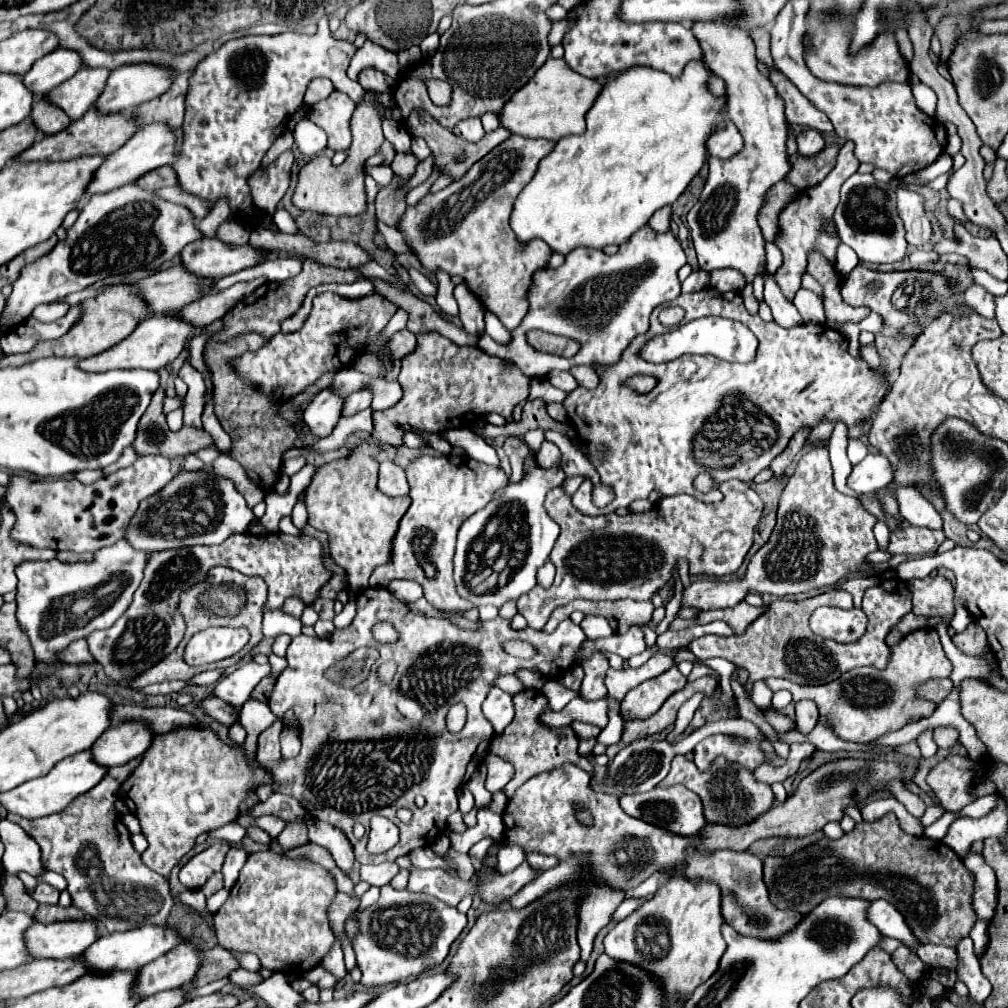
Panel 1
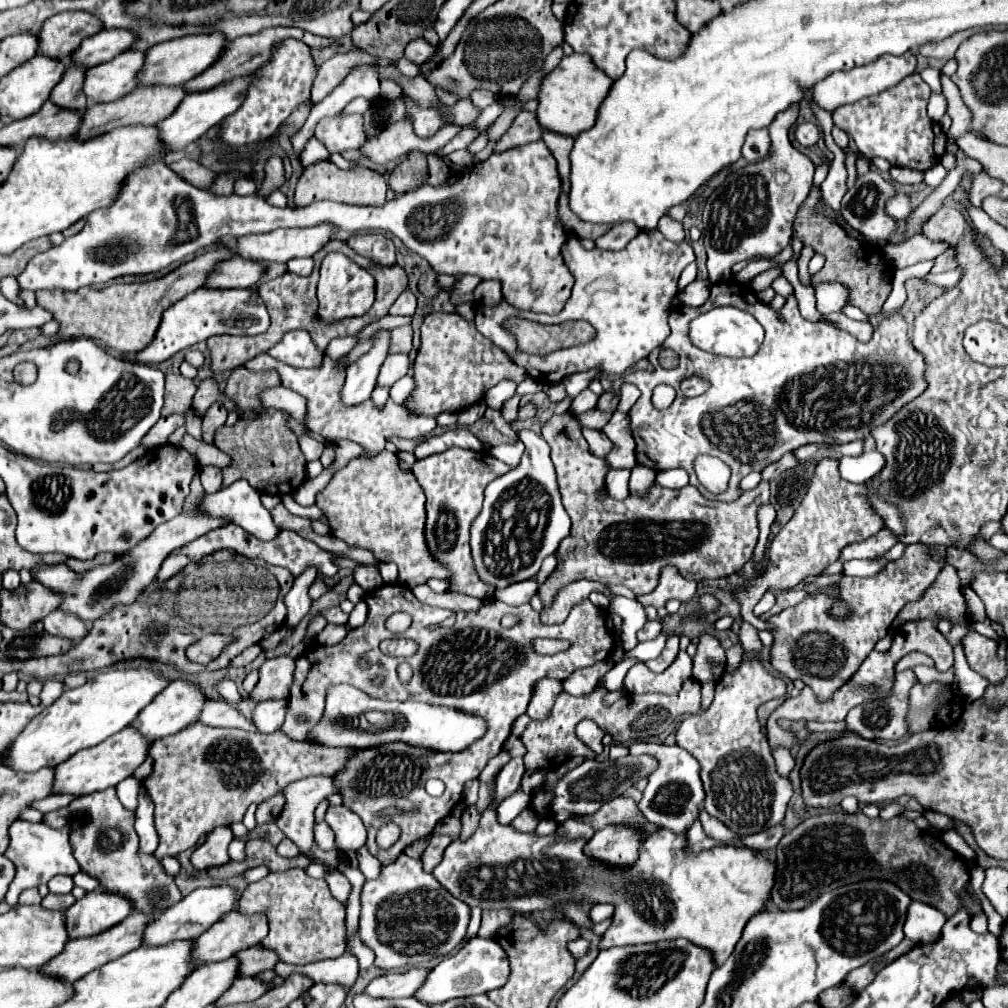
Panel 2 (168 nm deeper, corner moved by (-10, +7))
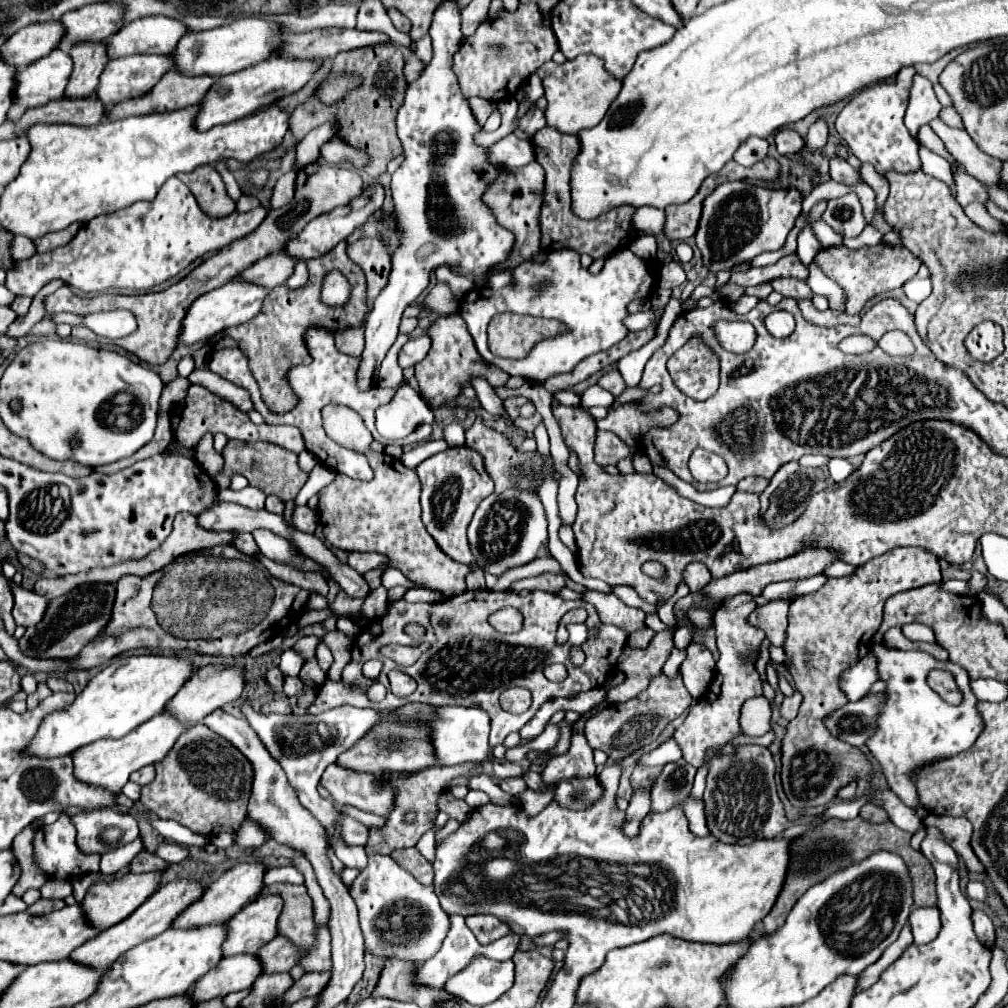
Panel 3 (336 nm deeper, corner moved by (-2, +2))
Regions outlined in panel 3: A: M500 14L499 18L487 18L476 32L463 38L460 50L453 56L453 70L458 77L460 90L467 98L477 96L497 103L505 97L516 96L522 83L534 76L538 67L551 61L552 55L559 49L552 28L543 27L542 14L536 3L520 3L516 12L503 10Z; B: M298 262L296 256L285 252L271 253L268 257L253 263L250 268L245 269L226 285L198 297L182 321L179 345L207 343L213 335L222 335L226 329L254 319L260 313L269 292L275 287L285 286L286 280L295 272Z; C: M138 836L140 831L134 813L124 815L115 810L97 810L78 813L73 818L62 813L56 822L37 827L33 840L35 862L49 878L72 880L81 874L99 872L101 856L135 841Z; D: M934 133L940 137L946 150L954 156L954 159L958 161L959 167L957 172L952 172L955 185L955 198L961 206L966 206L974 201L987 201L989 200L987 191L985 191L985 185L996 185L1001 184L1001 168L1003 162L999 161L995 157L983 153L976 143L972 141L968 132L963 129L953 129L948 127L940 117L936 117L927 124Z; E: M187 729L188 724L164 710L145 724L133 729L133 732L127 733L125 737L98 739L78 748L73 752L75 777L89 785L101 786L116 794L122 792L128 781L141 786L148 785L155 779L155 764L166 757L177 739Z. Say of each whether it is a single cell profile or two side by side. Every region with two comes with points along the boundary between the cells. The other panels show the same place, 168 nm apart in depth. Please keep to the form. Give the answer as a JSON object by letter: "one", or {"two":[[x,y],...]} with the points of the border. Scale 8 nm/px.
{"A":"one","B":{"two":[[234,279],[253,281],[264,285],[270,290]]},"C":{"two":[[71,818],[76,831],[77,846],[83,852],[97,853],[100,856]]},"D":{"two":[[959,168],[963,168],[983,184]]},"E":{"two":[[154,764],[146,764],[138,768],[128,778],[129,780]]}}

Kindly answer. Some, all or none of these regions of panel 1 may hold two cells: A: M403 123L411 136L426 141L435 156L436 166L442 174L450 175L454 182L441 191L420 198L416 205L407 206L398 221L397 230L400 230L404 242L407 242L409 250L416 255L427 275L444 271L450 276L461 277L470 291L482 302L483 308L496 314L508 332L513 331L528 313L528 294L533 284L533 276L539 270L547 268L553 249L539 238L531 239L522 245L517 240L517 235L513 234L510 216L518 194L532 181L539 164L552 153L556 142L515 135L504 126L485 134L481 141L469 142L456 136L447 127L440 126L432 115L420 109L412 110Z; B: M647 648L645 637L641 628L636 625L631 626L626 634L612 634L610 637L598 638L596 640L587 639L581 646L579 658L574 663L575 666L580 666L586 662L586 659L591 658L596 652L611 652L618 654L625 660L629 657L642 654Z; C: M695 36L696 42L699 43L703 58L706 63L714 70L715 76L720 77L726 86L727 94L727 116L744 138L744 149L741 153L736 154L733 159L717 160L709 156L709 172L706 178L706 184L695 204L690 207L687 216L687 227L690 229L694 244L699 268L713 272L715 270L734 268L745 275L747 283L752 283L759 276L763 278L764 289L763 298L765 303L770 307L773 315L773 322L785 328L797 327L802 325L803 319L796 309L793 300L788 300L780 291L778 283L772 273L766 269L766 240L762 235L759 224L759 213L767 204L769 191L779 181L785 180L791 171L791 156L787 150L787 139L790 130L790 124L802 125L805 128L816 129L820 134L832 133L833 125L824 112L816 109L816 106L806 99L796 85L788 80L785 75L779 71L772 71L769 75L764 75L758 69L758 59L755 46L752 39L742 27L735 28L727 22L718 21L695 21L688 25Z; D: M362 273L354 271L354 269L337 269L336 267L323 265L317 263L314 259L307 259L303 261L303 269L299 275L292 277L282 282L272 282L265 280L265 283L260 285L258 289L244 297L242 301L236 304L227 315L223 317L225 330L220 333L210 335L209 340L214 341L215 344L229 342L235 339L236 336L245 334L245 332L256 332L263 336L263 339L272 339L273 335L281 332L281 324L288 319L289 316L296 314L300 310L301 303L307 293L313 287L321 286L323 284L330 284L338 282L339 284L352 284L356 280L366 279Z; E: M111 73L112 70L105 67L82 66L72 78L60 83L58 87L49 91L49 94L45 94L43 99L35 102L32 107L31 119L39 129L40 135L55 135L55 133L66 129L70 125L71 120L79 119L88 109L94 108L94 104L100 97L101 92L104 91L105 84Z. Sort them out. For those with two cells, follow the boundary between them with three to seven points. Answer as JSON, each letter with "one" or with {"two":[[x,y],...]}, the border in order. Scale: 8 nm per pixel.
{"A":{"two":[[513,134],[492,148],[454,180]]},"B":"one","C":{"two":[[769,75],[772,84],[784,103],[785,119],[789,124]]},"D":"one","E":{"two":[[43,98],[58,106],[70,120]]}}

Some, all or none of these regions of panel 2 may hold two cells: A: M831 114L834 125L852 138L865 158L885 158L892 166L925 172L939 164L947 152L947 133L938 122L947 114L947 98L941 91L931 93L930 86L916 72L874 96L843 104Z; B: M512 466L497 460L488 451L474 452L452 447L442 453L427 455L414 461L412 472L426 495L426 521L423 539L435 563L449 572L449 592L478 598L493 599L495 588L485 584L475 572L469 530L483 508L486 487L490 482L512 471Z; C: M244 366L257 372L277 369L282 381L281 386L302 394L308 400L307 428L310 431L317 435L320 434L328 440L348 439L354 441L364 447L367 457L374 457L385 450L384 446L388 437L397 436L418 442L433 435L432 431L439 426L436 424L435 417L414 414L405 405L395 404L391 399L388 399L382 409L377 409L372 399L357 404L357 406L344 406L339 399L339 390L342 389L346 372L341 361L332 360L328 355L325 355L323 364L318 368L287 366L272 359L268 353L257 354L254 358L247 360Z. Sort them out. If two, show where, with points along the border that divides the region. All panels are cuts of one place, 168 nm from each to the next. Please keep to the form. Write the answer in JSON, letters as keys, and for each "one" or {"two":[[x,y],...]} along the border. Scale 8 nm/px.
{"A":{"two":[[931,93],[926,105],[926,112],[930,118],[937,121]]},"B":"one","C":"one"}

